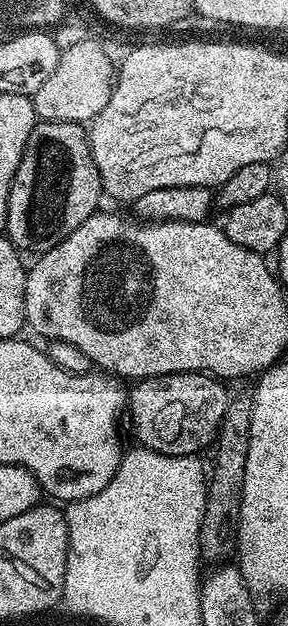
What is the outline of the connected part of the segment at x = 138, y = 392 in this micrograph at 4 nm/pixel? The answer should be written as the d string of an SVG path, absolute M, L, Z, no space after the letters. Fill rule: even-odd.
M179 372L142 378L134 386L137 387L127 394L127 418L129 414L133 421L133 434L144 449L163 452L167 456L197 456L202 453L200 450L208 451L216 443L223 412L227 412L231 401L231 394L225 391L226 383L222 379L199 372Z

